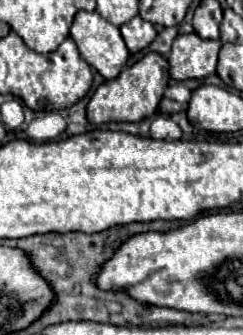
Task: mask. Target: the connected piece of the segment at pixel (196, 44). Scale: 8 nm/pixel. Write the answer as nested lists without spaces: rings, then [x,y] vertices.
[[[196,33],[178,35],[168,57],[170,77],[176,81],[204,79],[216,71],[220,41],[202,39]]]

